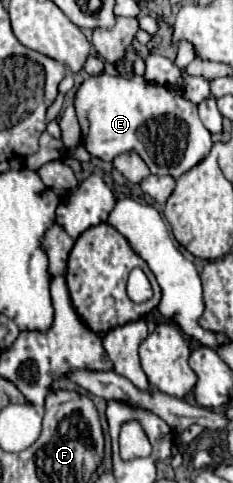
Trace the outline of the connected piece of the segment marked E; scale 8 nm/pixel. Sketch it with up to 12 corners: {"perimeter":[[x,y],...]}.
{"perimeter":[[90,76],[74,104],[86,150],[136,152],[180,178],[212,136],[182,90]]}

